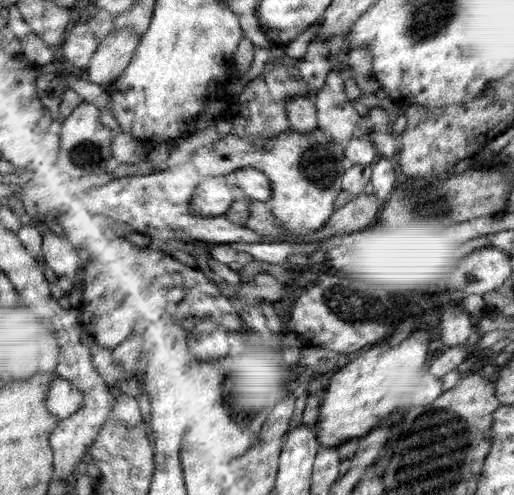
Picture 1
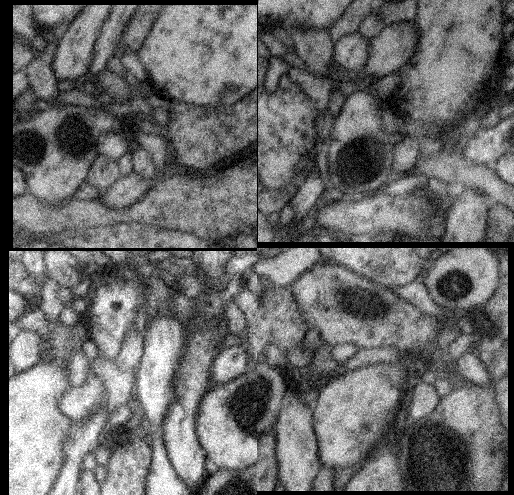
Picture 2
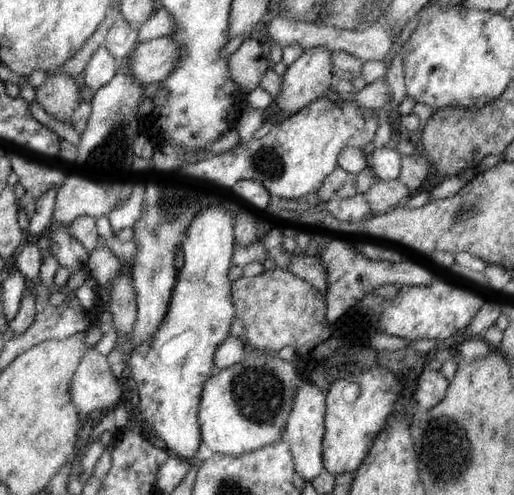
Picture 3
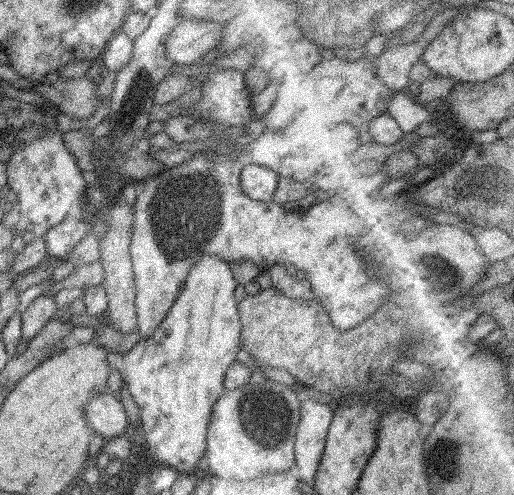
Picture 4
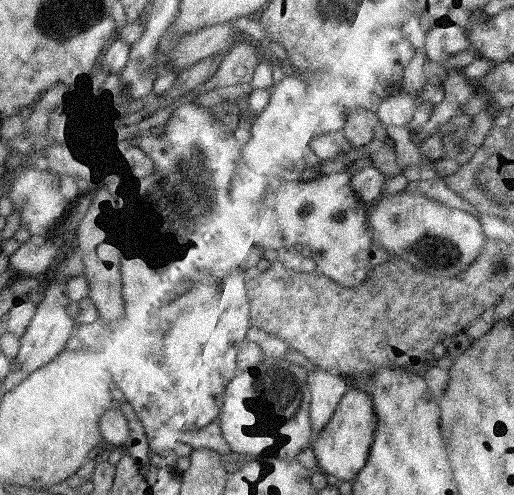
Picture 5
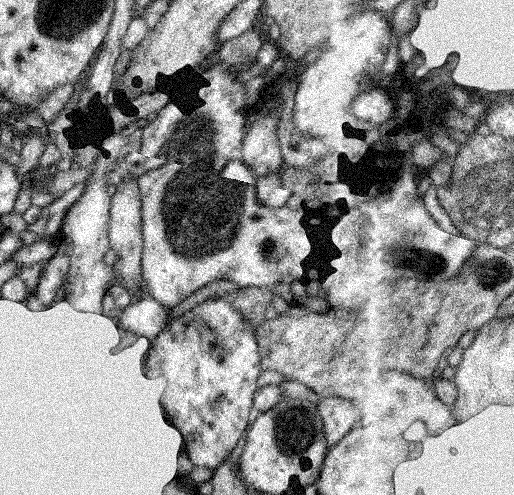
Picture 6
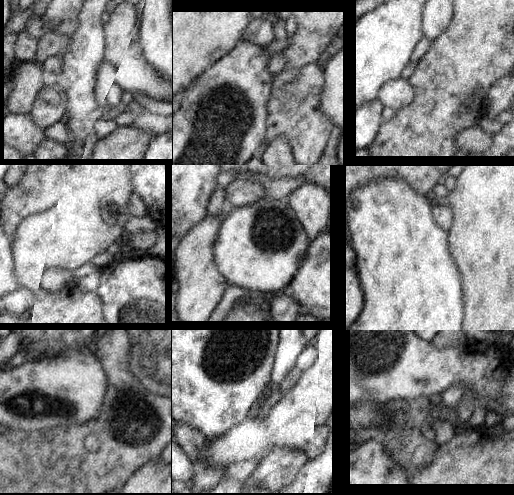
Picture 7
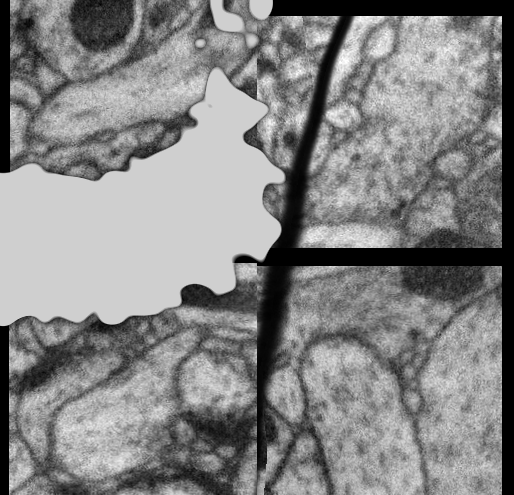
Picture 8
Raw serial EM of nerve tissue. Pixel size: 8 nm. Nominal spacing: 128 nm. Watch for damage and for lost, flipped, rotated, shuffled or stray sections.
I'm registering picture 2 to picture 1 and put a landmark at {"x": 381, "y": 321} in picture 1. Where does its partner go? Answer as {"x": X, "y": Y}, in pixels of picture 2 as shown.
{"x": 375, "y": 318}

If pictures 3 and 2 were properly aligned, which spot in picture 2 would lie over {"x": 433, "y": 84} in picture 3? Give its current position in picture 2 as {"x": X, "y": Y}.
{"x": 191, "y": 77}

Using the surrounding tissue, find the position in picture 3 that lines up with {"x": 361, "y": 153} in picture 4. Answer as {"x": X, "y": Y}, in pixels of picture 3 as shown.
{"x": 364, "y": 175}

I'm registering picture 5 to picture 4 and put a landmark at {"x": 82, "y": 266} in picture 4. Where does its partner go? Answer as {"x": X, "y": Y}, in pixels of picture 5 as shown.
{"x": 66, "y": 278}

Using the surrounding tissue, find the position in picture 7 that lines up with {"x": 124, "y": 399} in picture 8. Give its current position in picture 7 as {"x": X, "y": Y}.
{"x": 99, "y": 179}

